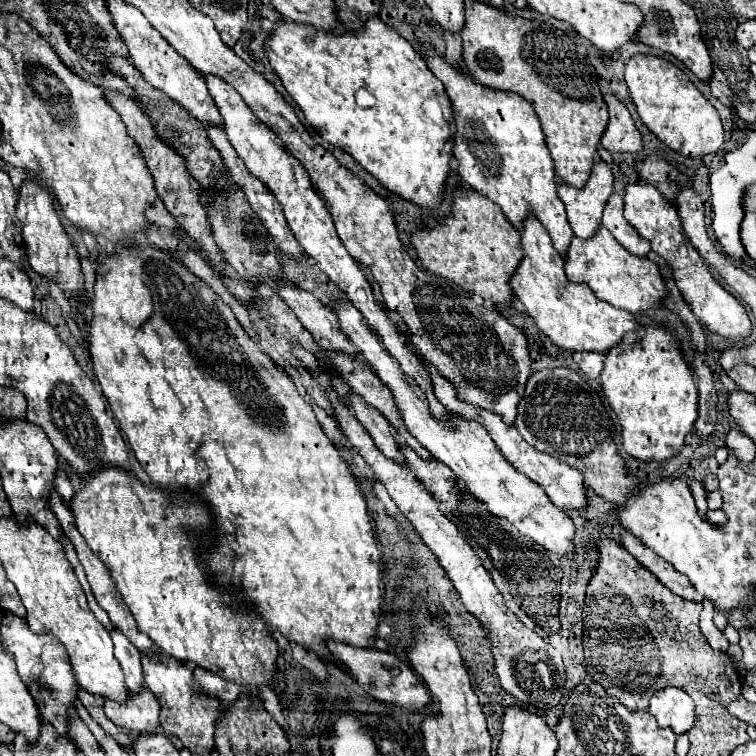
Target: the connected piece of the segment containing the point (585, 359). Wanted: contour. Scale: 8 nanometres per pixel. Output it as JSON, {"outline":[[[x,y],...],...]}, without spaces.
{"outline":[[[575,352],[573,360],[579,364],[579,368],[589,376],[589,378],[599,378],[603,370],[603,360],[605,354],[601,352]]]}

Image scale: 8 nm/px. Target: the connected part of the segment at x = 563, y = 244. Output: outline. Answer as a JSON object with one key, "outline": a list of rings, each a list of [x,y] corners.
{"outline":[[[423,42],[423,58],[429,70],[445,84],[445,92],[451,100],[455,120],[453,156],[465,184],[501,206],[517,230],[521,230],[521,222],[529,212],[535,214],[551,234],[555,250],[565,258],[573,232],[567,222],[565,206],[557,196],[553,160],[531,104],[515,92],[483,88],[467,70],[451,66],[433,44]]]}

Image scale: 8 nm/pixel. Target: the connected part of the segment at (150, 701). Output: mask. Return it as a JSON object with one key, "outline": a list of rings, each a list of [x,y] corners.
{"outline":[[[143,686],[143,692],[139,696],[127,694],[127,700],[105,700],[103,704],[105,714],[111,722],[117,726],[123,726],[135,734],[155,732],[159,726],[159,704],[155,696],[151,696],[151,690]]]}

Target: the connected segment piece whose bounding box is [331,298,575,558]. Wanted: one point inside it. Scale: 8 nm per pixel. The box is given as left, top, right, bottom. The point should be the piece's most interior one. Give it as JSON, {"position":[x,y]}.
{"position":[464,446]}

